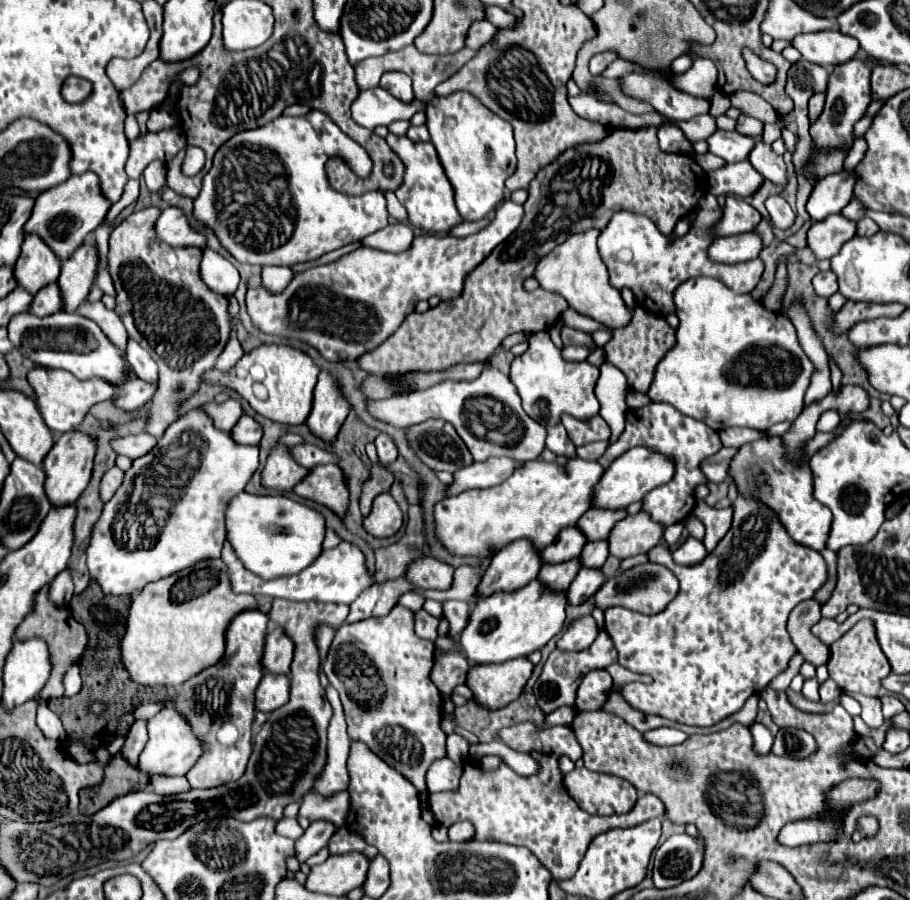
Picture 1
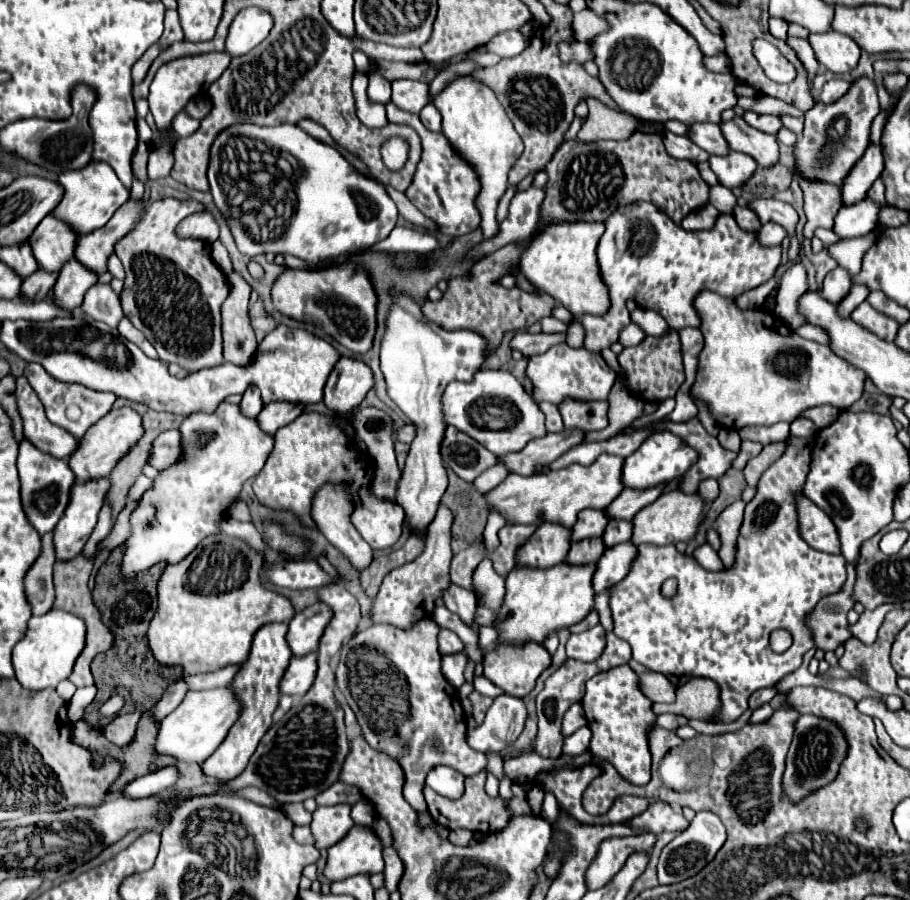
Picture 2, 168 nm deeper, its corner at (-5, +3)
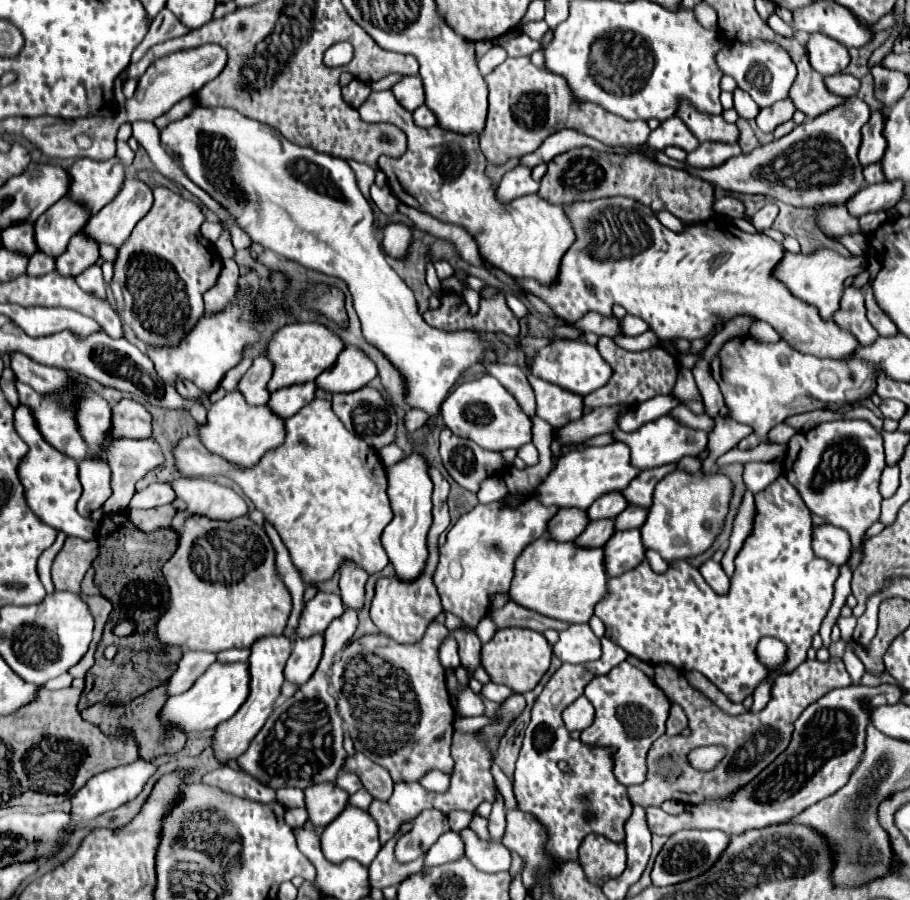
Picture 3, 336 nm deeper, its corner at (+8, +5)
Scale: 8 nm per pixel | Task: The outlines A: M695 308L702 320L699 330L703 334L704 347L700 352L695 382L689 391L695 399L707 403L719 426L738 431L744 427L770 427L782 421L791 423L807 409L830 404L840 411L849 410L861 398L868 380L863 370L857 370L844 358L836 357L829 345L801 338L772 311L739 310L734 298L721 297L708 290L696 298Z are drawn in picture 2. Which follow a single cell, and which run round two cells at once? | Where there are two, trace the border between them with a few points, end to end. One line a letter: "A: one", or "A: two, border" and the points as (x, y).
A: one

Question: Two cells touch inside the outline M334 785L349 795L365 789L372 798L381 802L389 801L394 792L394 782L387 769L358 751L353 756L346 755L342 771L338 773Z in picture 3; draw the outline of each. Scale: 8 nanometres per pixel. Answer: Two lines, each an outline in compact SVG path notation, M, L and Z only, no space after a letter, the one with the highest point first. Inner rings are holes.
M363 752L346 755L342 771L356 774L371 797L381 802L389 801L394 792L394 782L387 769L372 762Z
M344 771L338 773L334 785L339 789L343 789L344 792L347 792L349 795L353 795L355 792L364 789L364 786L356 774Z

